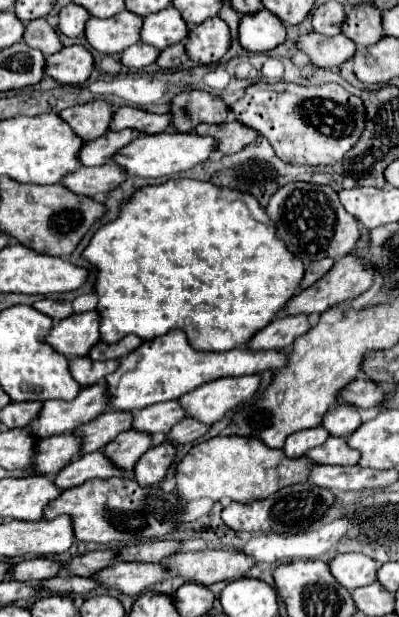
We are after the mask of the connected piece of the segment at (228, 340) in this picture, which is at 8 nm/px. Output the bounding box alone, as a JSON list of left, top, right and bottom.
[82,178,304,350]

